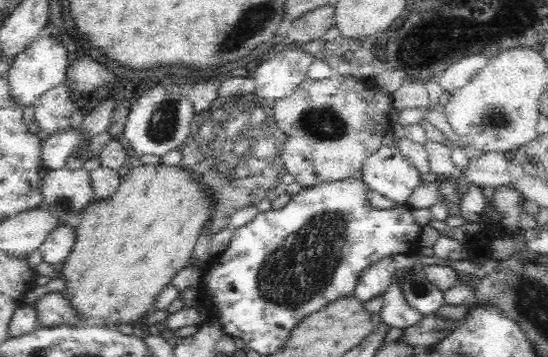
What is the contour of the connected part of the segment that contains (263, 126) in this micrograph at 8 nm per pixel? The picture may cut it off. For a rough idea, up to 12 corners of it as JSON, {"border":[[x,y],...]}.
{"border":[[255,94],[193,117],[179,165],[208,192],[202,236],[257,205],[286,134]]}

